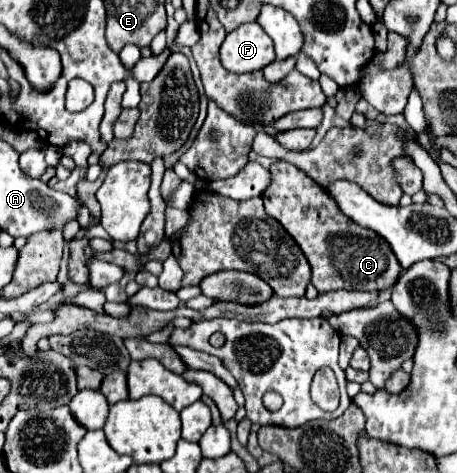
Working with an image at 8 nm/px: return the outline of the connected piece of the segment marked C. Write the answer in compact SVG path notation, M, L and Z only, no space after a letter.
M275 161L269 171L273 181L263 193L265 211L277 219L301 247L311 265L311 283L319 293L337 289L385 291L395 285L401 265L383 237L349 221L349 217L337 209L337 203L295 165Z

